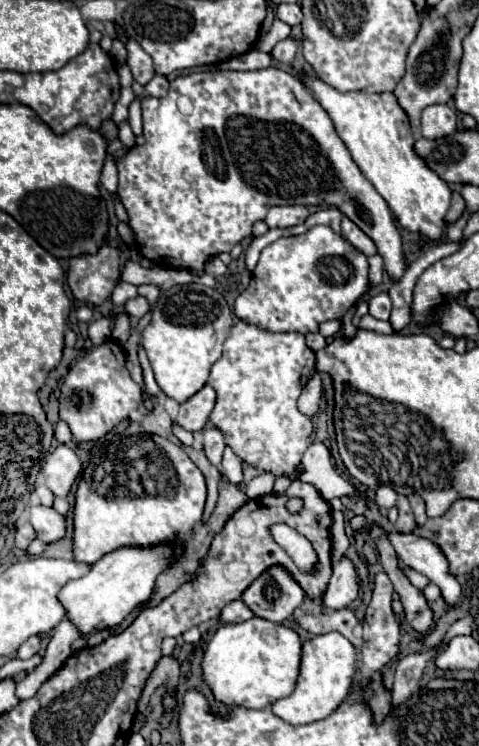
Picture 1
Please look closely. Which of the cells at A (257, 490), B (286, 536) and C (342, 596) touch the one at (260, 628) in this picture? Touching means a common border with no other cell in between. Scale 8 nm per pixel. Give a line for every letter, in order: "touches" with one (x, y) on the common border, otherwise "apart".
A: apart
B: apart
C: apart

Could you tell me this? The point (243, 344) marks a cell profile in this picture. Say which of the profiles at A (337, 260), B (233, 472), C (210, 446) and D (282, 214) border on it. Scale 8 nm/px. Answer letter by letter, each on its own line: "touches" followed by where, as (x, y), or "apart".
A: touches (268, 330)
B: touches (235, 454)
C: touches (221, 433)
D: apart

